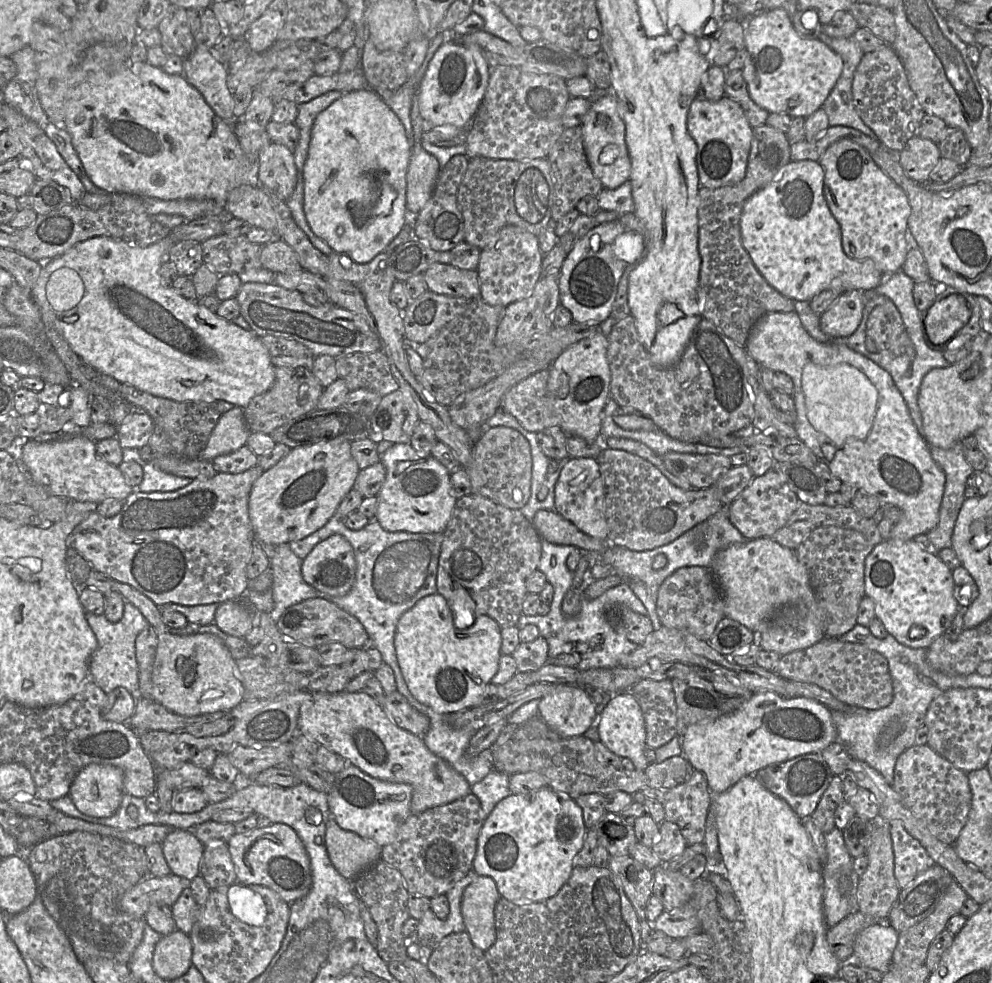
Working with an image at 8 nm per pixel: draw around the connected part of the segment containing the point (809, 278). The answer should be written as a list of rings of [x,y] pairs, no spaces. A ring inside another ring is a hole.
[[[802,160],[791,161],[779,172],[778,176],[761,190],[754,193],[744,204],[741,218],[740,218],[740,231],[741,241],[745,250],[748,252],[753,264],[757,268],[761,276],[771,285],[775,290],[783,296],[790,298],[794,301],[809,301],[821,291],[830,288],[836,291],[866,291],[875,290],[884,280],[885,276],[879,271],[872,259],[855,260],[849,258],[842,247],[841,228],[833,214],[831,213],[823,193],[824,186],[824,168],[818,161]]]

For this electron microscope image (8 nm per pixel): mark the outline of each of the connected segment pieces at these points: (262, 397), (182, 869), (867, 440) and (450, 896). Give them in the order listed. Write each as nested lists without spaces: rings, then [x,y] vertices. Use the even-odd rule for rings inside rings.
[[[275,367],[275,379],[272,386],[255,396],[243,409],[245,419],[252,432],[270,435],[276,428],[315,410],[323,391],[323,386],[312,370],[305,367]]]
[[[173,830],[161,847],[172,875],[190,881],[199,875],[204,846],[189,830]]]
[[[796,311],[792,312],[771,312],[763,315],[752,327],[746,343],[747,354],[754,359],[759,366],[769,368],[773,372],[784,372],[789,375],[794,383],[793,400],[796,407],[797,419],[794,428],[798,438],[809,447],[817,456],[818,460],[824,462],[830,469],[831,473],[842,483],[855,486],[870,495],[875,496],[882,505],[892,505],[902,512],[900,521],[893,525],[890,532],[889,540],[911,540],[920,534],[927,534],[934,530],[939,523],[940,505],[944,493],[946,477],[943,470],[936,464],[931,456],[930,446],[925,438],[918,432],[913,422],[905,400],[890,374],[874,363],[867,357],[853,351],[848,346],[834,343],[821,343],[812,338],[803,327]]]
[[[471,869],[446,894],[449,903],[449,914],[446,919],[439,919],[431,910],[420,919],[417,940],[420,946],[420,962],[426,964],[428,957],[438,943],[447,935],[465,931],[465,923],[461,913],[461,902],[464,890],[478,877]]]

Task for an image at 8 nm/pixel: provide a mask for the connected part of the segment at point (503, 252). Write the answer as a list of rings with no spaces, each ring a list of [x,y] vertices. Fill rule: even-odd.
[[[518,226],[503,227],[481,251],[477,267],[479,298],[491,306],[506,307],[529,297],[542,277],[543,257],[538,236]]]

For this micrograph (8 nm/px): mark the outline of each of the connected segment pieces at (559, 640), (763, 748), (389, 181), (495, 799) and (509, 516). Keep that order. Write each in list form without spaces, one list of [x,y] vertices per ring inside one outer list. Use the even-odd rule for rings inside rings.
[[[623,581],[621,584],[608,589],[605,595],[600,595],[588,602],[582,617],[577,617],[579,618],[579,625],[573,627],[570,633],[564,634],[561,632],[562,635],[549,637],[549,648],[551,649],[551,651],[548,650],[549,659],[551,660],[551,656],[556,658],[560,654],[577,652],[581,655],[581,662],[577,665],[579,670],[612,669],[619,666],[620,660],[638,649],[639,645],[628,640],[623,633],[617,632],[610,622],[608,615],[615,606],[626,606],[641,615],[649,617],[644,604],[634,594],[628,583]],[[575,643],[577,643],[576,646]]]
[[[774,692],[753,693],[734,713],[707,723],[687,727],[681,741],[682,755],[695,771],[701,772],[711,793],[711,805],[705,825],[705,856],[707,861],[721,860],[716,828],[713,794],[730,789],[745,776],[760,769],[791,760],[797,756],[821,753],[837,741],[831,710],[818,701],[802,697],[783,697]]]
[[[371,90],[343,95],[319,113],[313,123],[303,168],[303,211],[313,233],[336,253],[367,264],[384,251],[409,220],[406,208],[406,176],[410,146],[404,127],[394,112]]]
[[[493,769],[481,781],[471,786],[471,792],[478,797],[485,817],[499,801],[511,794],[509,784],[509,775]]]
[[[471,493],[457,499],[443,535],[438,563],[437,592],[450,606],[454,601],[454,592],[464,589],[476,604],[476,616],[491,617],[501,629],[517,626],[523,614],[523,602],[527,594],[526,582],[538,569],[542,554],[542,538],[533,523],[519,509],[509,509],[484,496]]]

